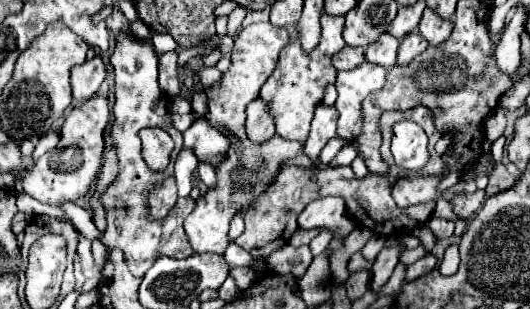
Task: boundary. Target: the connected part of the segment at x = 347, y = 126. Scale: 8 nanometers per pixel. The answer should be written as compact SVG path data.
M363 61L359 67L337 73L337 111L339 111L339 137L353 141L361 133L361 101L383 87L387 69Z

